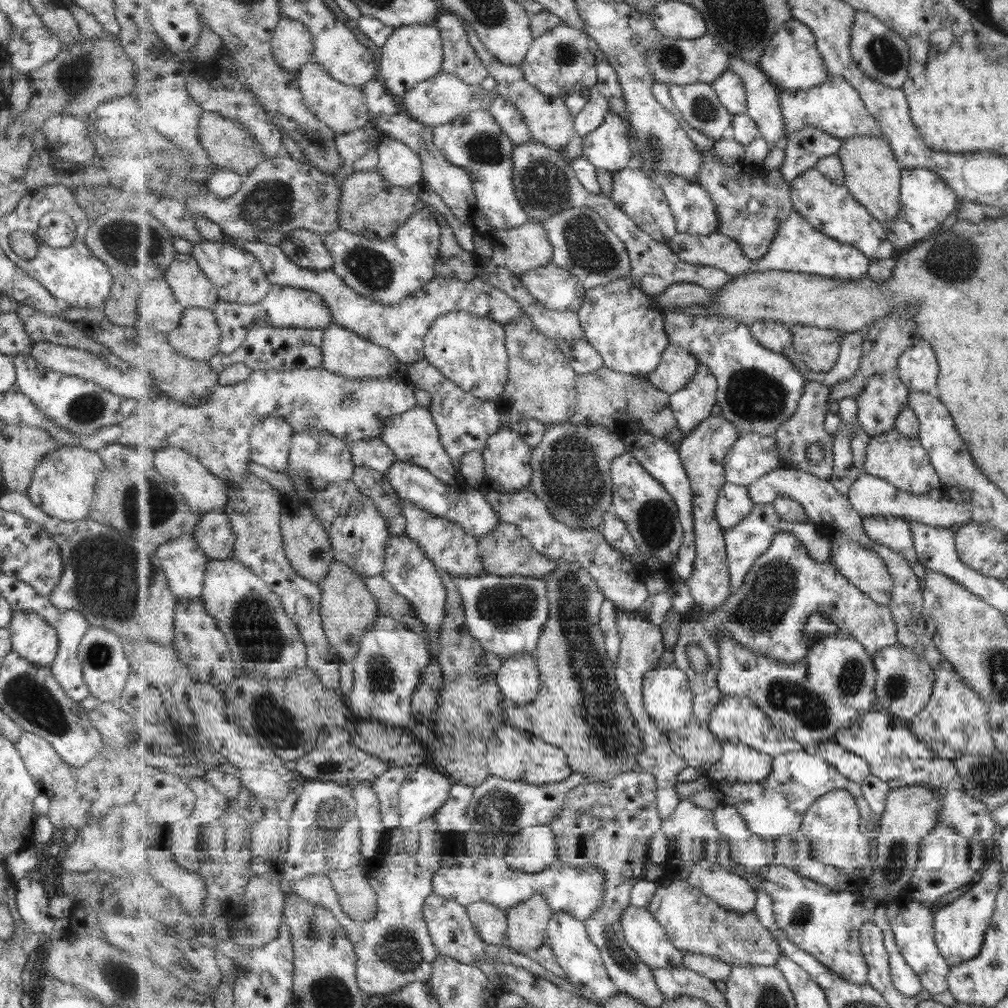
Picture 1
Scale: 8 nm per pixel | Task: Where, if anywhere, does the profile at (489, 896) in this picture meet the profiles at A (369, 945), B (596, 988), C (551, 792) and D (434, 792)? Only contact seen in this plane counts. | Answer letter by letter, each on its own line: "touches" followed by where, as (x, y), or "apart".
A: touches (436, 871)
B: touches (571, 914)
C: touches (492, 854)
D: apart

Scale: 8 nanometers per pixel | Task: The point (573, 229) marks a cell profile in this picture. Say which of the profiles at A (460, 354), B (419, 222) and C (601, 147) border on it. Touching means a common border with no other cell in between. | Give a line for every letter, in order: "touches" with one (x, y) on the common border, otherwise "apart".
A: apart
B: apart
C: apart

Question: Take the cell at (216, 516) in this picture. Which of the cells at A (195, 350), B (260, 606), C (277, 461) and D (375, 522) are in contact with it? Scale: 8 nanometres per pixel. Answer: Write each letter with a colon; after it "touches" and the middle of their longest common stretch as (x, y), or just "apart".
A: apart
B: touches (221, 559)
C: apart
D: apart

